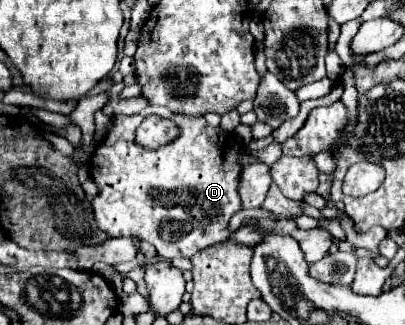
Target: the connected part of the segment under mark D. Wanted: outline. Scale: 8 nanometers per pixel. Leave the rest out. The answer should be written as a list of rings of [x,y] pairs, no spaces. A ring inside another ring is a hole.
[[[147,105],[139,115],[117,115],[115,119],[117,121],[113,129],[97,145],[89,165],[91,177],[101,189],[101,193],[93,199],[93,211],[99,229],[103,229],[111,237],[139,237],[141,241],[149,241],[151,245],[155,245],[157,253],[163,259],[193,257],[197,251],[229,239],[229,219],[241,209],[241,197],[237,189],[243,169],[241,155],[245,149],[241,147],[241,143],[237,143],[237,139],[233,139],[233,133],[227,133],[221,127],[207,125],[203,117],[179,115],[161,105]],[[149,115],[159,115],[175,121],[181,127],[179,139],[157,151],[135,145],[135,129]]]

